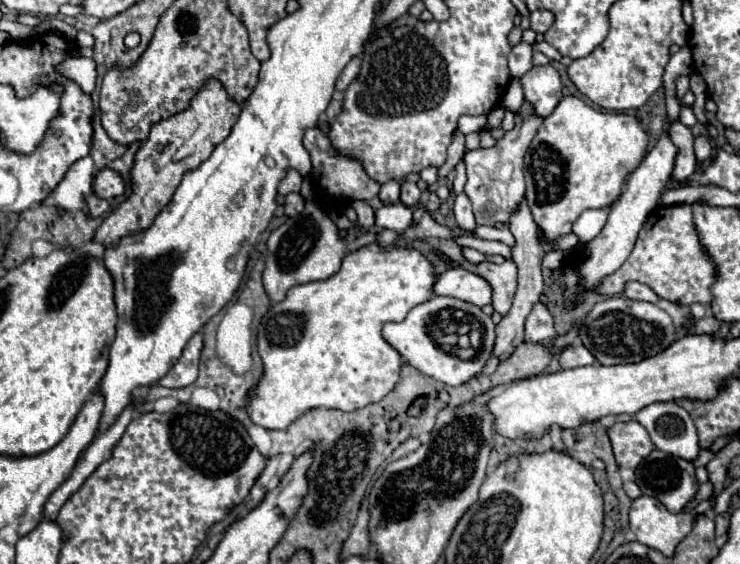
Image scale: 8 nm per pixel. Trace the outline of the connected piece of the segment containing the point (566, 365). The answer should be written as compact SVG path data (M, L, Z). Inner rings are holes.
M570 345L560 355L562 369L574 369L574 367L592 365L592 363L596 363L596 357L584 345Z

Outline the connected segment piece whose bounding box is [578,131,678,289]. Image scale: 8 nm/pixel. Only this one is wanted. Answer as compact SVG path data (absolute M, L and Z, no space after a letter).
M668 131L660 135L658 143L654 145L654 149L644 157L644 161L640 163L640 167L636 167L636 171L632 171L632 175L628 177L628 185L626 191L620 195L620 199L610 207L608 213L608 223L604 225L602 233L592 239L586 247L586 257L578 263L578 271L582 273L584 281L582 285L586 285L588 289L594 289L606 275L614 273L630 255L636 235L640 231L640 227L648 221L648 215L658 207L660 197L666 189L666 183L672 177L674 171L674 159L676 159L678 147L672 143Z

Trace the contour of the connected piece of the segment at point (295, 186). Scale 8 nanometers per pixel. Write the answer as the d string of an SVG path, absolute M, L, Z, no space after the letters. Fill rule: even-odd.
M290 169L288 175L284 177L284 181L280 183L278 193L280 193L280 195L288 195L288 193L292 193L292 191L300 191L300 185L302 185L302 175L300 175L298 171Z

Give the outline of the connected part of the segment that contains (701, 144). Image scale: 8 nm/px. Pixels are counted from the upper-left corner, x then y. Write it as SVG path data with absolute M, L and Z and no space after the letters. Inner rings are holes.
M696 137L694 139L694 151L696 151L696 157L698 157L698 165L712 157L712 145L706 137Z

